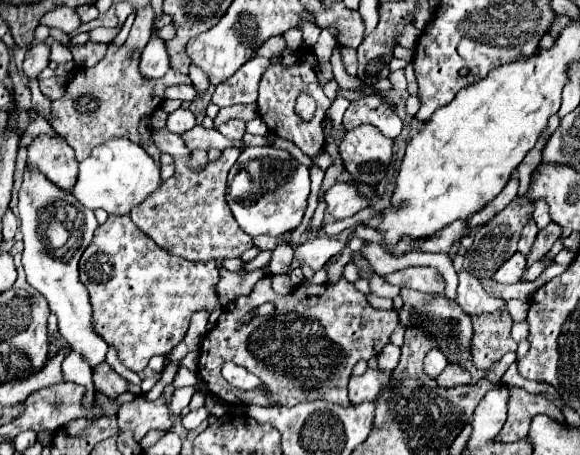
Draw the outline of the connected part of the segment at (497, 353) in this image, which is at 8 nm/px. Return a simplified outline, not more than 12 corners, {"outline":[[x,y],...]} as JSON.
{"outline":[[506,307],[472,315],[472,363],[490,369],[516,351]]}

